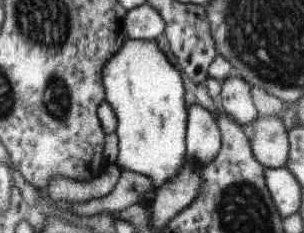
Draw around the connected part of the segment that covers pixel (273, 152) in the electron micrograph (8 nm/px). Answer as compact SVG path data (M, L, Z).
M279 115L257 116L252 124L255 133L249 142L255 161L264 168L283 167L287 159L288 141Z

